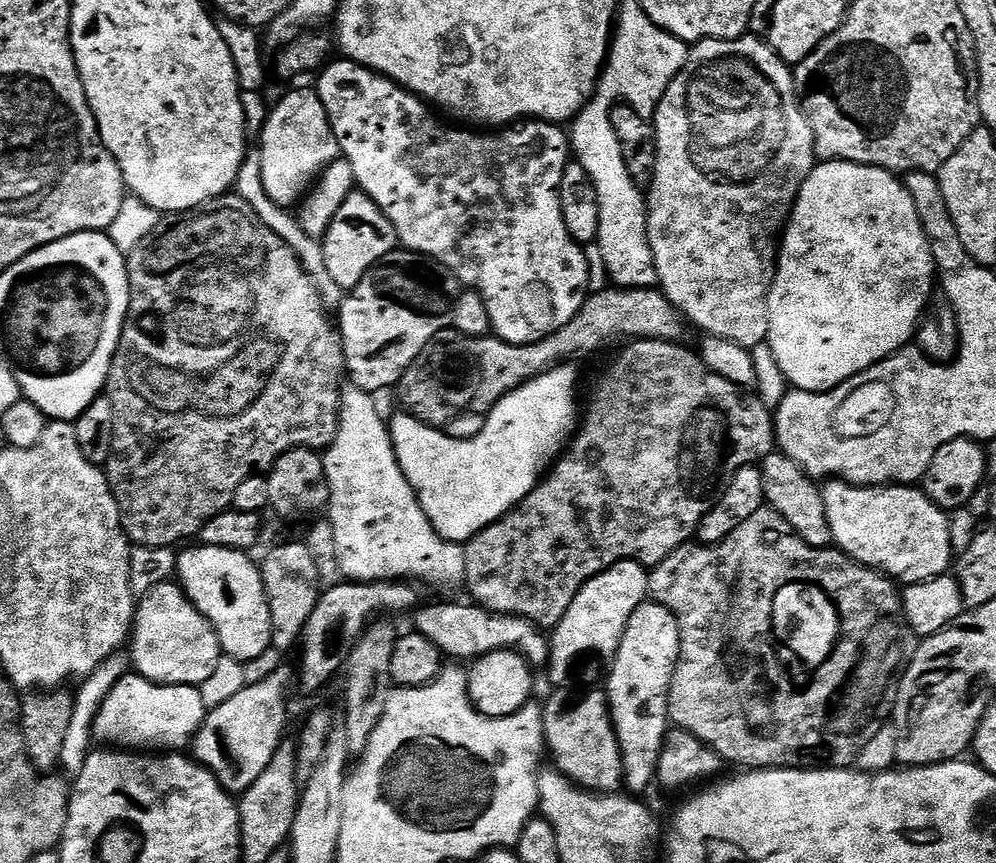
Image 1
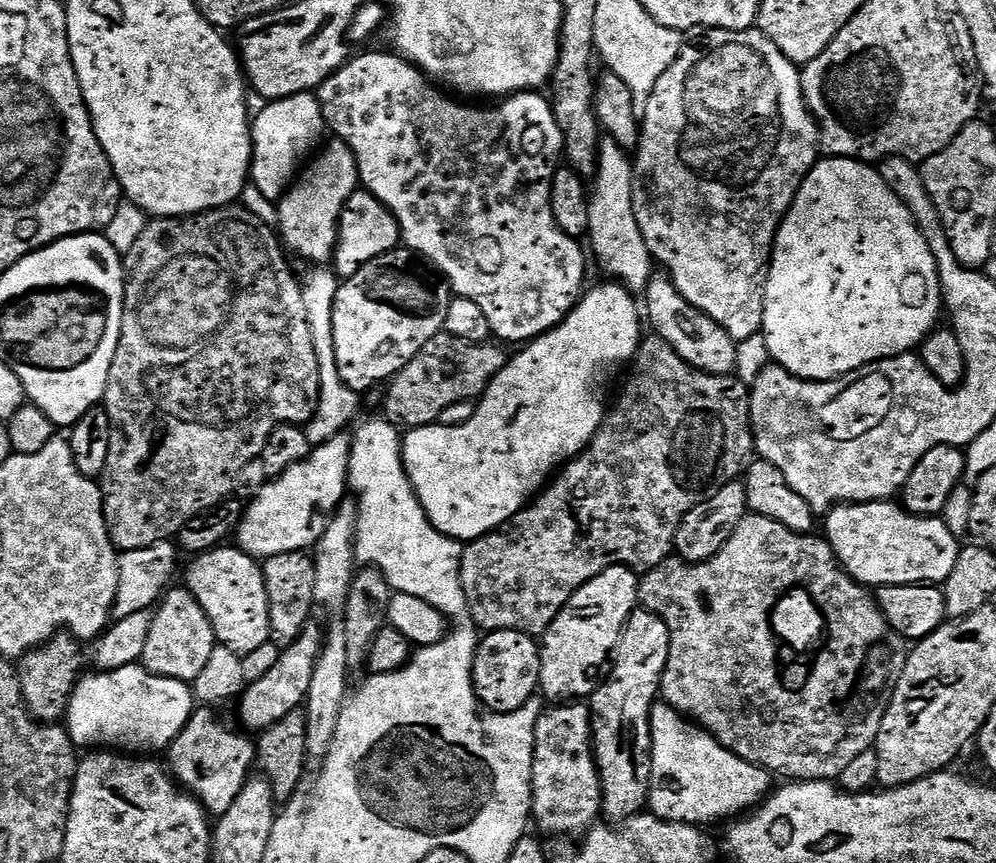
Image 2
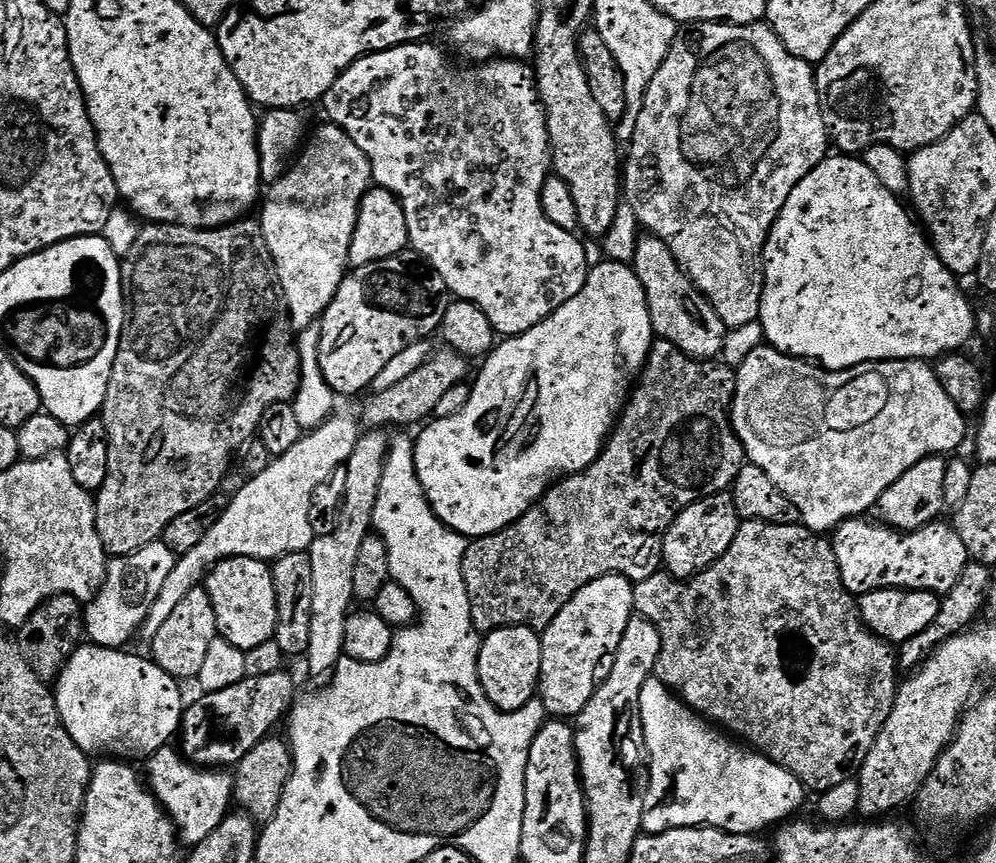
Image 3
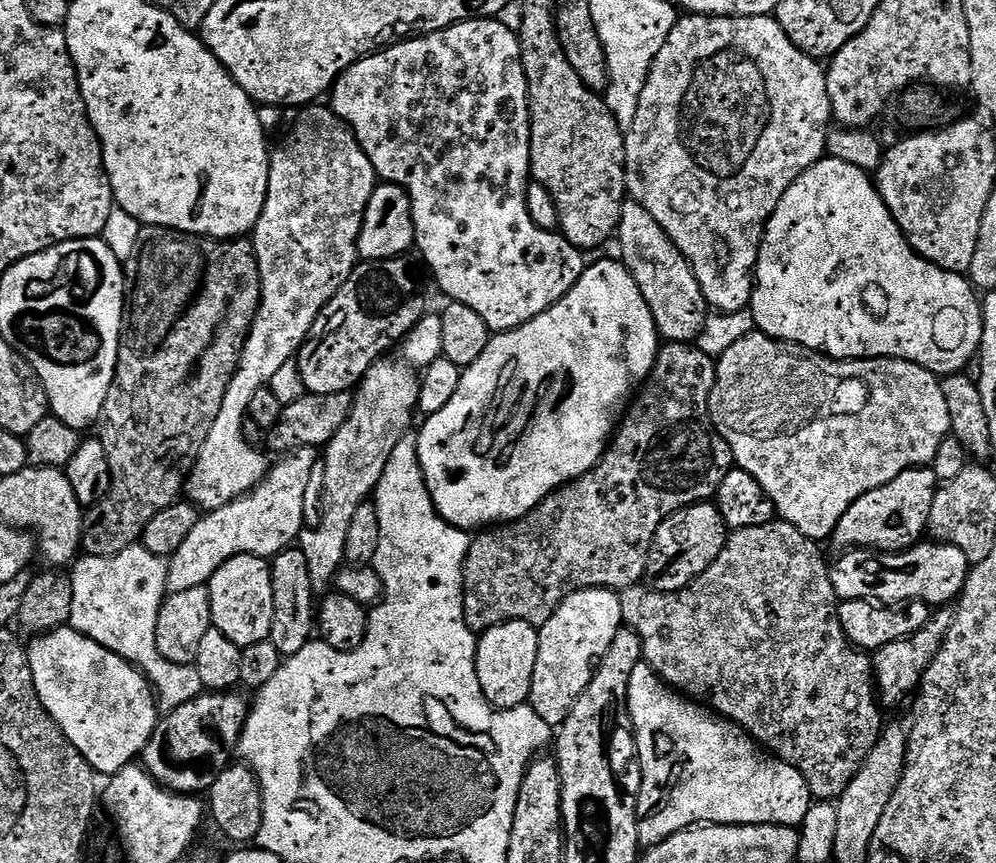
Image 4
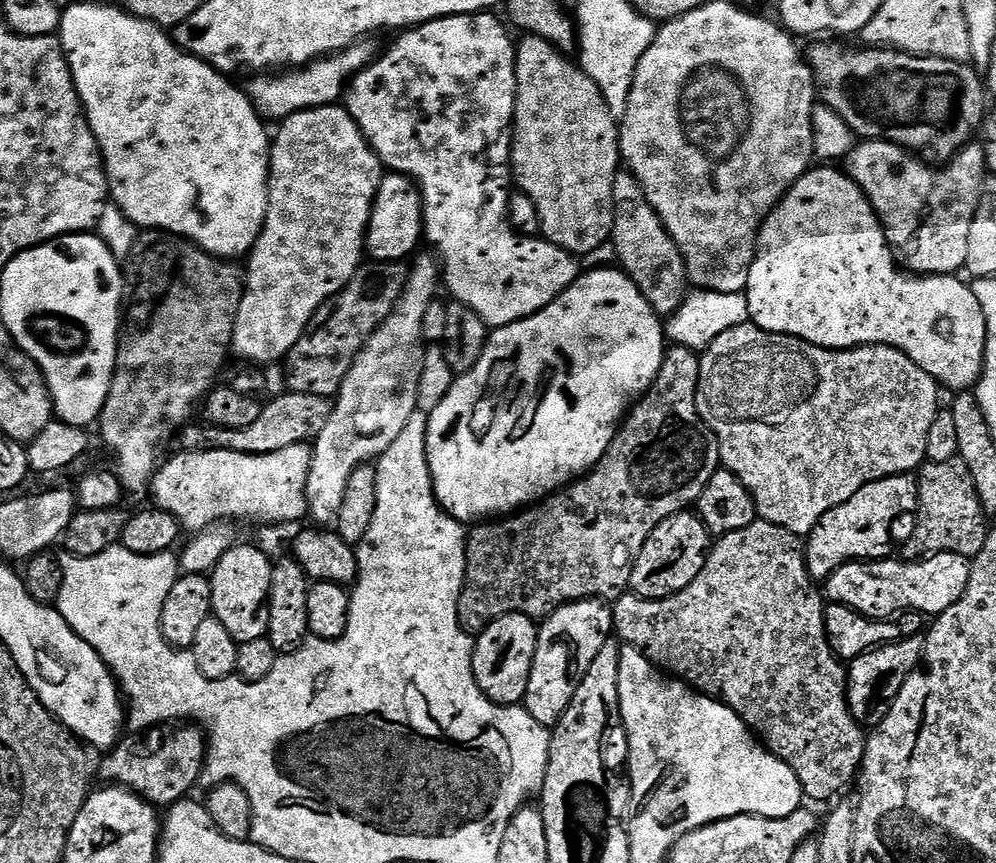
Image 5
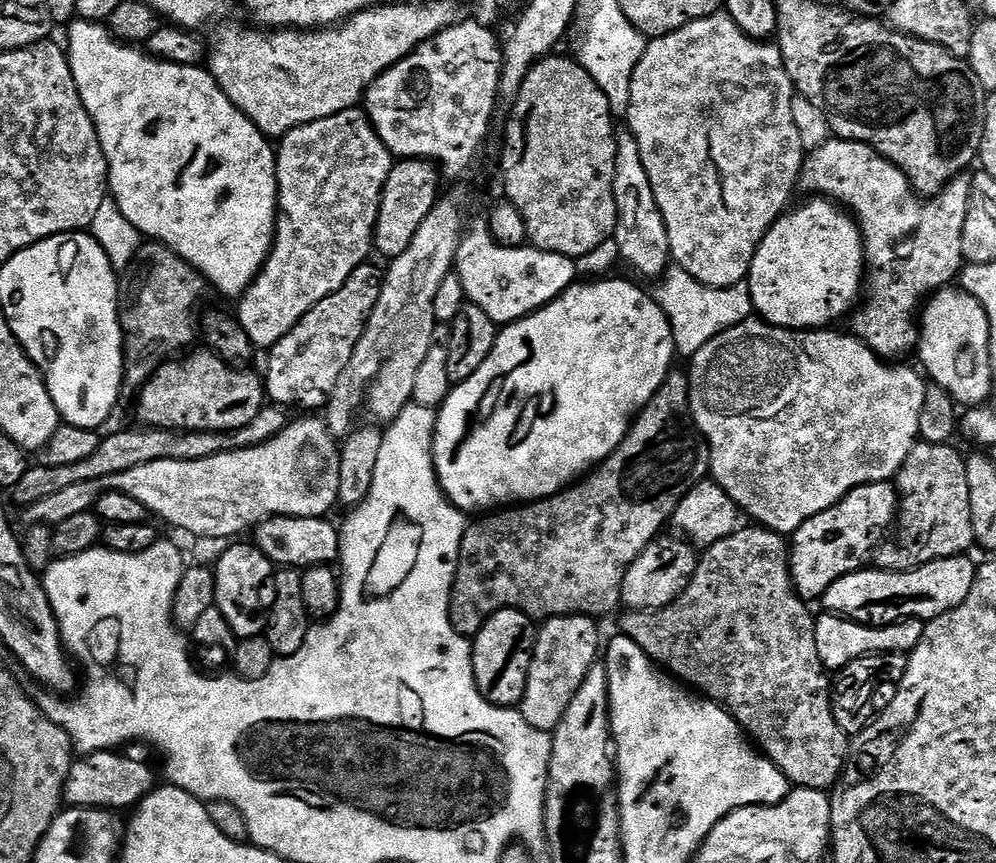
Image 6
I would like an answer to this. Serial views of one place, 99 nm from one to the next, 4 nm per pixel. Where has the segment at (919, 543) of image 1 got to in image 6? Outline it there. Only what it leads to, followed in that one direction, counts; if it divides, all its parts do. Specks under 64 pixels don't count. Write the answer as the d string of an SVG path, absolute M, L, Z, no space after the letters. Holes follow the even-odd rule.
M961 554L948 556L945 560L931 560L930 563L923 564L921 568L912 568L908 572L885 572L883 570L851 572L838 578L838 582L834 582L834 586L830 586L830 590L826 590L822 604L828 607L825 609L829 613L844 616L847 620L857 620L860 624L883 626L903 622L909 618L927 622L935 616L941 616L954 610L963 602L966 594L970 594L970 586L974 586L978 567L977 561L972 561L970 557L971 555Z

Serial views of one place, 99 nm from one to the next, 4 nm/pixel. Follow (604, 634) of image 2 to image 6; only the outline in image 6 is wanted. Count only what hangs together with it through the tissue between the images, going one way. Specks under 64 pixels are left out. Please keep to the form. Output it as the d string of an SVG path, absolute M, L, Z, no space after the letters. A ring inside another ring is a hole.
M554 616L539 625L526 690L518 705L522 718L526 718L534 730L549 734L555 732L570 702L574 702L578 686L582 686L586 674L597 663L602 652L602 640L600 644L596 624L597 621L590 616Z

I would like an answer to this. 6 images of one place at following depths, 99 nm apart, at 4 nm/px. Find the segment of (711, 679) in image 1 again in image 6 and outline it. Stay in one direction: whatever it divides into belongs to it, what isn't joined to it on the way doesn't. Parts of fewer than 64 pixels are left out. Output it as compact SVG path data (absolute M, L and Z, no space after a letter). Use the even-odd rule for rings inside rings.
M763 526L751 527L741 527L722 542L703 549L695 574L690 578L686 590L677 600L670 602L664 608L656 609L654 612L625 611L623 613L625 616L620 620L619 631L623 635L629 636L652 659L653 664L663 668L665 672L683 682L689 689L695 690L699 695L709 700L715 700L721 708L726 709L740 723L740 727L744 729L745 733L751 737L755 747L772 760L774 766L778 766L778 770L782 770L782 774L788 779L789 785L797 788L828 790L839 781L843 773L844 765L848 759L850 737L848 733L840 729L832 713L830 672L818 658L818 646L814 642L816 616L814 612L808 609L811 607L801 600L795 588L792 587L789 541L781 533L771 532L769 528Z

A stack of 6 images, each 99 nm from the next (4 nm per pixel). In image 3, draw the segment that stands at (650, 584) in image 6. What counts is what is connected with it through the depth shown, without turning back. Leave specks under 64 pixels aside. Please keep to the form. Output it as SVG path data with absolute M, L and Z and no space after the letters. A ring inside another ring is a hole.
M731 491L719 492L716 496L704 496L698 502L686 506L674 518L672 525L664 535L662 546L662 564L668 575L677 580L691 580L693 576L704 572L726 550L730 550L730 542L734 542L734 534L738 534L741 519L736 515L736 507L732 505Z

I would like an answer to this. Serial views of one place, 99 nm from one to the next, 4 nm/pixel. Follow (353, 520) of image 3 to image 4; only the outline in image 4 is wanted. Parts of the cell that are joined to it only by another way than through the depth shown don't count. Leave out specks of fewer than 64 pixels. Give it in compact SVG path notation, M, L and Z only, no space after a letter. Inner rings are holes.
M381 358L374 366L370 366L370 370L355 389L352 413L346 418L342 430L338 430L338 434L334 434L334 438L322 452L324 517L320 520L320 529L317 532L305 531L298 540L298 547L302 550L302 554L306 554L306 566L310 566L312 591L316 594L327 593L333 587L336 575L340 573L342 565L345 563L346 534L350 531L350 522L354 519L358 506L366 503L375 493L382 474L394 454L394 446L398 446L398 442L402 442L402 438L413 427L412 419L418 416L422 380L417 369L399 359L396 359L397 361L388 359L392 358Z

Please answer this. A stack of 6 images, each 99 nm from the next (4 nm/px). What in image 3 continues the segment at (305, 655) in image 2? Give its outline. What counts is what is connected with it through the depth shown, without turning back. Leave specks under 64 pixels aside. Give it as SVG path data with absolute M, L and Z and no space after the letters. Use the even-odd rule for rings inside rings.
M281 670L274 674L262 674L262 678L245 676L238 686L226 686L226 690L197 695L197 700L185 707L184 719L180 721L184 759L197 768L224 770L237 765L254 746L270 736L271 728L289 711L294 691L292 680L286 673Z

